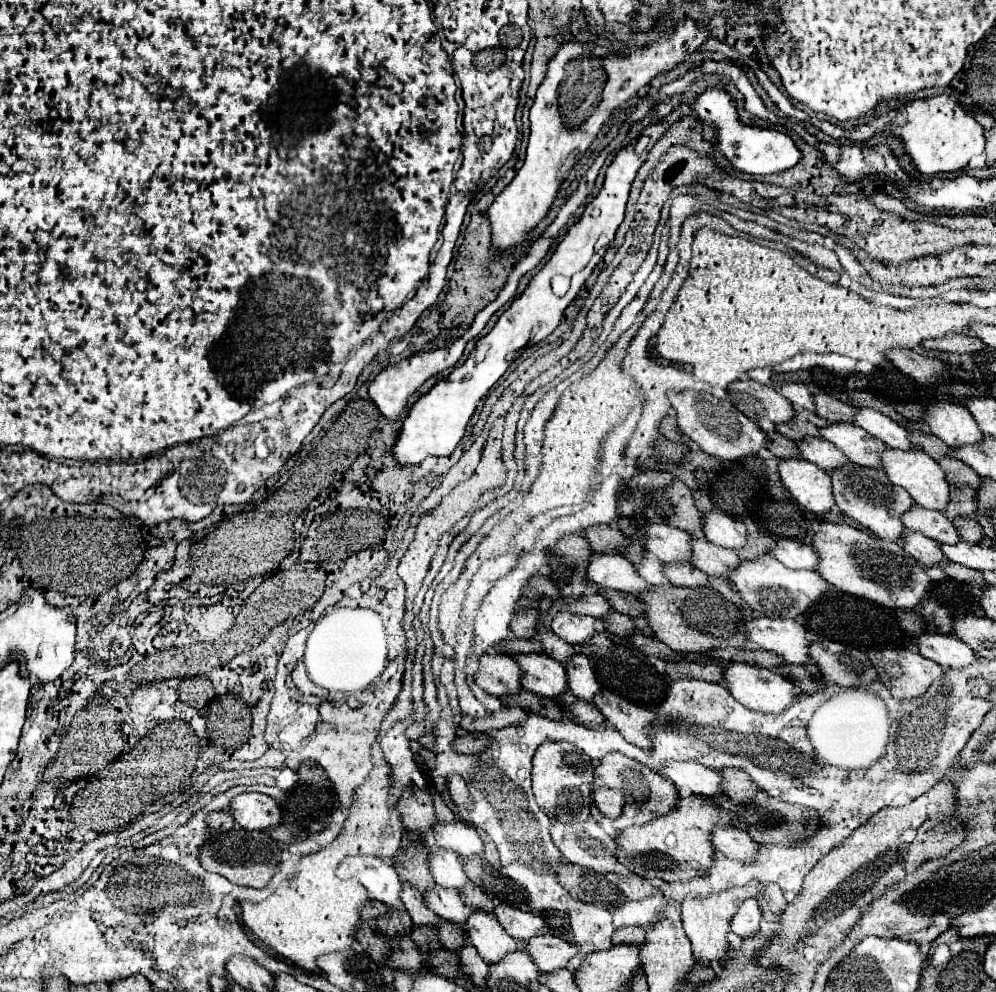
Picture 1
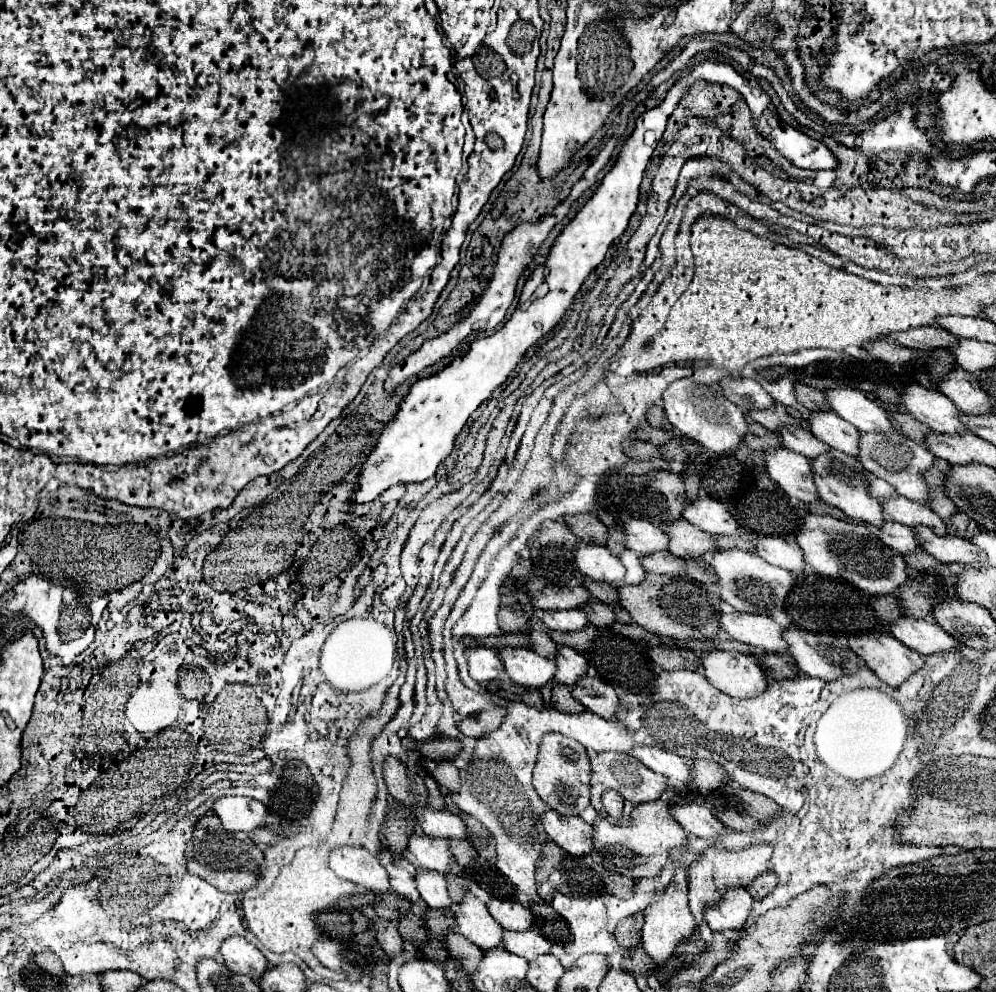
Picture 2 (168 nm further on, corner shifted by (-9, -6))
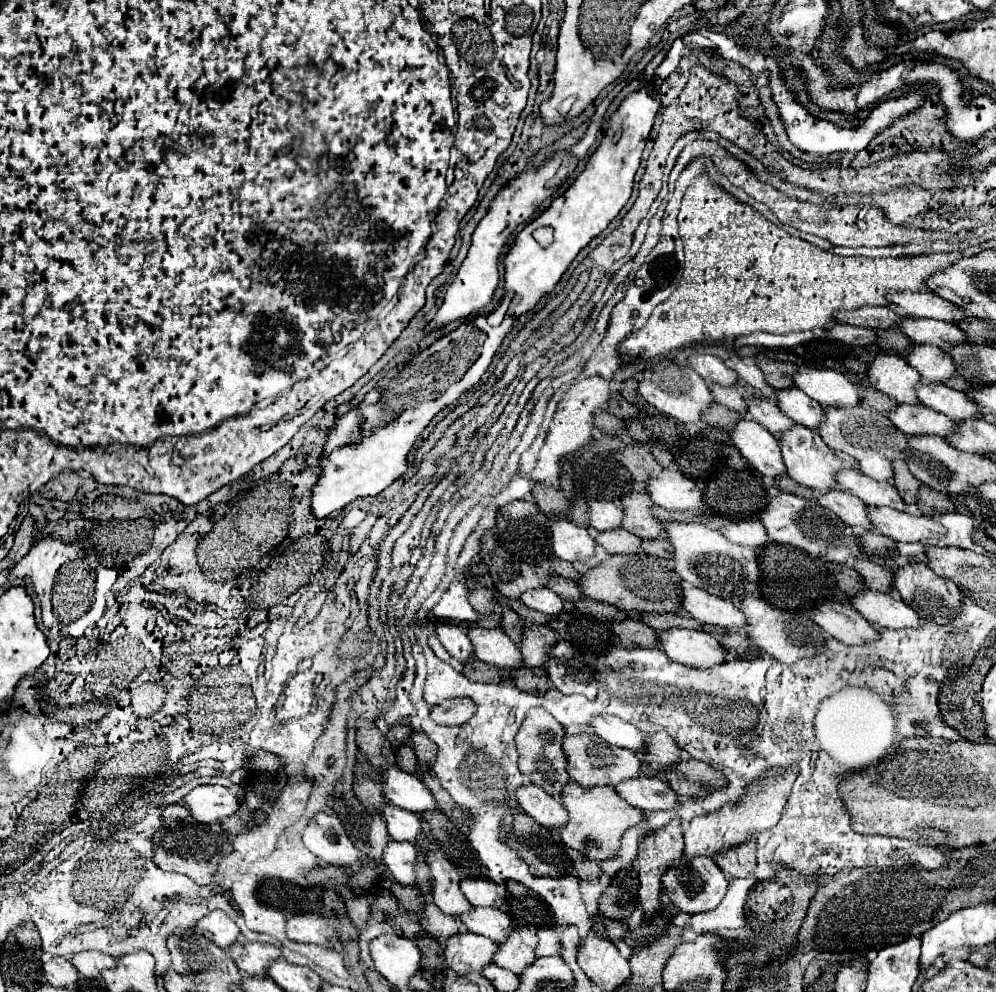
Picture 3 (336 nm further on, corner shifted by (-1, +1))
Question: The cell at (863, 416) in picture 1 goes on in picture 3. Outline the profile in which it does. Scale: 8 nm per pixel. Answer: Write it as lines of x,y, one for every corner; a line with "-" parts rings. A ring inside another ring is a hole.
809,368
793,374
793,382
801,388
809,398
817,400
821,406
857,406
859,394
857,386
849,382
841,372
827,368

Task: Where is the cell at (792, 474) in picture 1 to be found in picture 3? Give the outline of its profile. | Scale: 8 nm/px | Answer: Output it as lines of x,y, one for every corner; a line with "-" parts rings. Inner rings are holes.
739,420
731,428
731,442
741,456
765,478
775,480
785,474
783,458
779,456
779,444
775,444
775,436
761,424
753,420

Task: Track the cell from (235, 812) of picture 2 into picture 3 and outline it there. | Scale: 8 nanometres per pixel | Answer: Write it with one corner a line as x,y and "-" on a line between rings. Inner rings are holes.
203,784
193,788
185,798
185,806
189,808
191,816
195,816
201,824
219,822
225,816
233,816
239,808
239,800
223,786

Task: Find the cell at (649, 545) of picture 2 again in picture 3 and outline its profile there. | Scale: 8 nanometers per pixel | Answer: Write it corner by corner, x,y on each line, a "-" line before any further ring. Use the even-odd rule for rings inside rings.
587,500
589,508
589,526
599,532
619,528
619,520
623,518
623,510
607,500

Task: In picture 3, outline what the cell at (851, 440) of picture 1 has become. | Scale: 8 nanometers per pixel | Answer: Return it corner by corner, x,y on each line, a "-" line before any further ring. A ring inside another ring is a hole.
789,386
783,390
777,390
777,406
779,410
789,416
793,422
803,424
807,428
817,428
819,420
823,418
823,406
815,404
805,392
799,392
799,388

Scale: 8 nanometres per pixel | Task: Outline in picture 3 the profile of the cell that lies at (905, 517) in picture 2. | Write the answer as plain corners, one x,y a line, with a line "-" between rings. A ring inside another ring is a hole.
839,470
835,474
835,480
841,490
861,498
869,506
889,506
895,510
905,510
897,488
889,482
877,482
857,470

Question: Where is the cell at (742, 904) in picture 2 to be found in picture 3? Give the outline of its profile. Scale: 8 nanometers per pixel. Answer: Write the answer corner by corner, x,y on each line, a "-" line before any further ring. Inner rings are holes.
683,856
681,860
675,860
675,864
671,864
671,868
667,868
667,872
663,874
663,890
679,910
697,914
719,906
719,902
727,894
727,878
721,868
707,856
695,856
691,860

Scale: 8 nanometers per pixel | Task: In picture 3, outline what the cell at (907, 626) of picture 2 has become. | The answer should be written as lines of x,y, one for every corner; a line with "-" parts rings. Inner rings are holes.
861,590
851,598
851,604
857,612
861,612
865,620
885,628
915,628
921,622
917,612
891,592

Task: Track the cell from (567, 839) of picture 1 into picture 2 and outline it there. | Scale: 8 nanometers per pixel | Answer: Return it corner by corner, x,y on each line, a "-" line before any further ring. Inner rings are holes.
557,811
543,815
543,827
547,835
569,855
585,857
593,851
593,829
581,817
563,817

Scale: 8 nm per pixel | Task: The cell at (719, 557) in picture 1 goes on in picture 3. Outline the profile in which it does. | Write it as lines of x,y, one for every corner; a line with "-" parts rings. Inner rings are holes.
629,492
621,498
623,522
621,528
641,538
665,538
661,524
653,518
653,504
647,500
645,492

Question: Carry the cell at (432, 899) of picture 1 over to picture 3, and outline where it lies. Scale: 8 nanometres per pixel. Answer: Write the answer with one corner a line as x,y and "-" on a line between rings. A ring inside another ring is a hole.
389,840
383,850
383,864
391,870
393,878
405,886
415,884
415,870
413,870
415,860
417,860
417,848
409,842

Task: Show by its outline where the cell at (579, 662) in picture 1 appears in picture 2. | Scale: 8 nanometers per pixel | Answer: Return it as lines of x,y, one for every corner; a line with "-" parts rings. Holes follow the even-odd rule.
559,647
559,655
555,657
557,671
555,671
555,681
563,683
567,687
575,687
577,681
587,673
589,663
587,659
577,653
571,647

